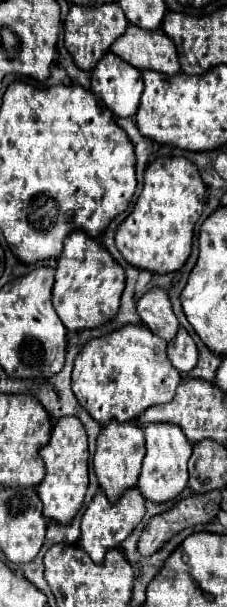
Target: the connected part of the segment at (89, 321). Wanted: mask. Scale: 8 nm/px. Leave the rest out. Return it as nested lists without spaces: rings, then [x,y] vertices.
[[[77,230],[69,234],[69,238],[65,238],[65,246],[55,270],[53,306],[67,330],[79,332],[85,328],[97,328],[113,320],[121,304],[123,288],[125,272],[101,244]]]

